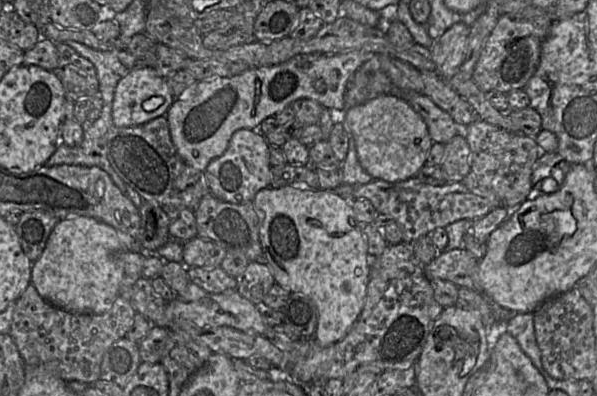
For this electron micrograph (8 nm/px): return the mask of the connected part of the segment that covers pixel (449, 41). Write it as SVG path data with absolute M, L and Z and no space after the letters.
M458 22L434 39L431 48L432 60L440 77L448 81L459 71L464 61L470 27Z

